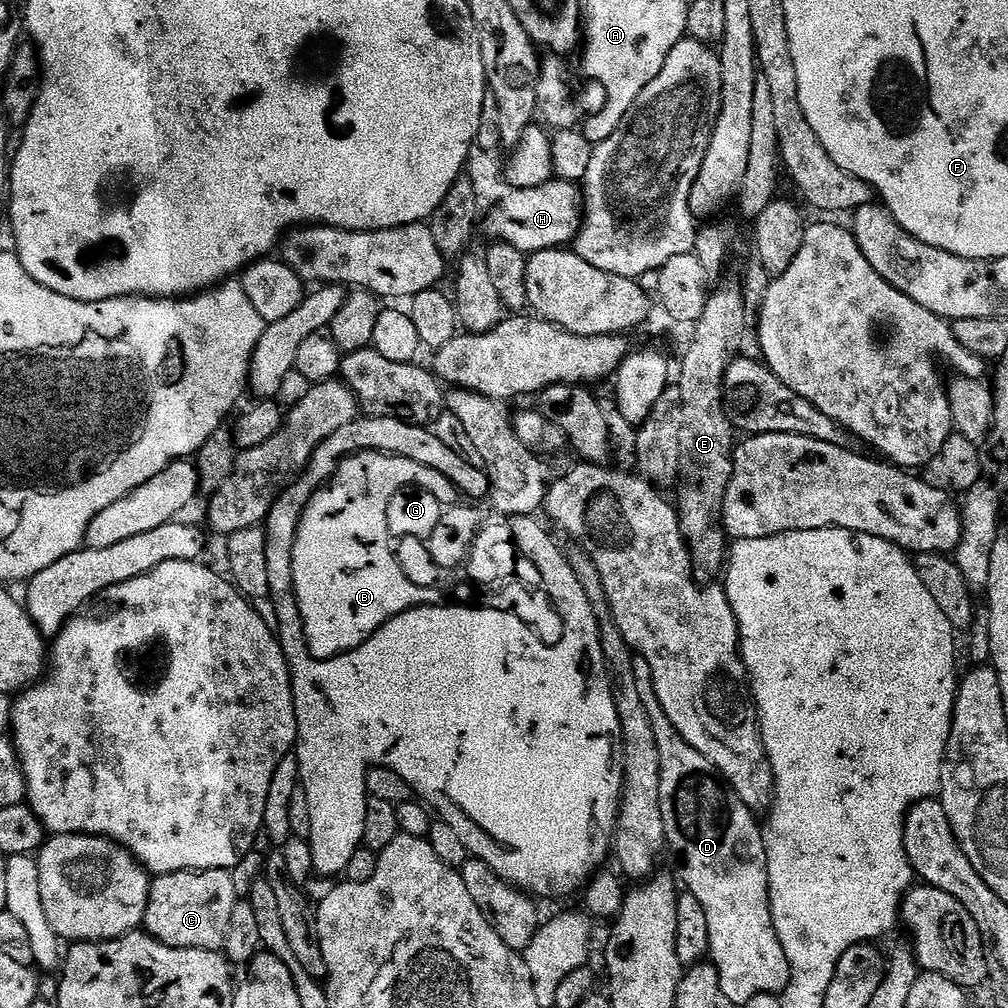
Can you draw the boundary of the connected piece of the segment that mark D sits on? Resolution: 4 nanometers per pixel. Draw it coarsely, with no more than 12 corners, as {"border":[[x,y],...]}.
{"border":[[632,673],[658,742],[679,883],[706,906],[721,997],[782,994],[757,817]]}

